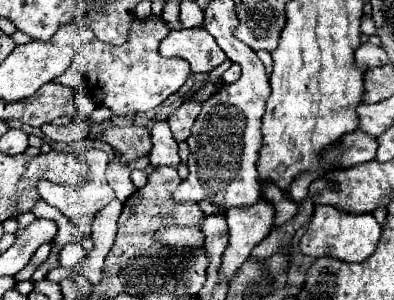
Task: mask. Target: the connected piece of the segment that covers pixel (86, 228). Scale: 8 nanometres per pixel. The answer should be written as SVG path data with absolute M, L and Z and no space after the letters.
M86 150L82 154L82 158L86 160L88 164L88 174L90 174L90 182L86 184L80 184L76 188L68 188L68 186L58 186L58 184L52 184L48 180L40 180L40 196L54 208L58 208L66 218L70 218L74 224L80 226L82 232L90 232L90 224L94 220L94 214L98 210L102 210L106 204L110 204L116 196L110 188L110 184L106 182L106 166L108 166L108 156L106 152L102 150Z

